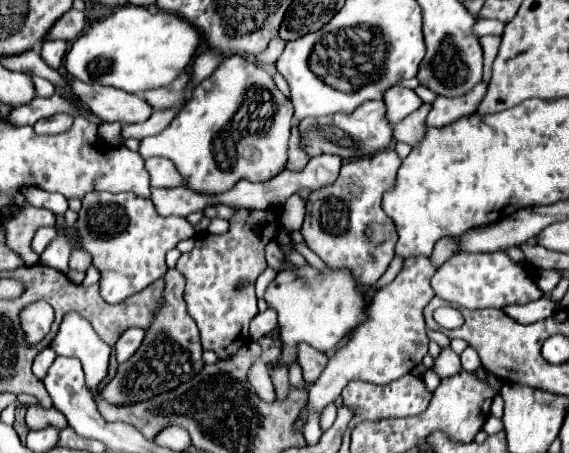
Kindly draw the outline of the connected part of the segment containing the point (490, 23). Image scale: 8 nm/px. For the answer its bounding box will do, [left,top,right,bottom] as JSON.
[475,18,505,36]

